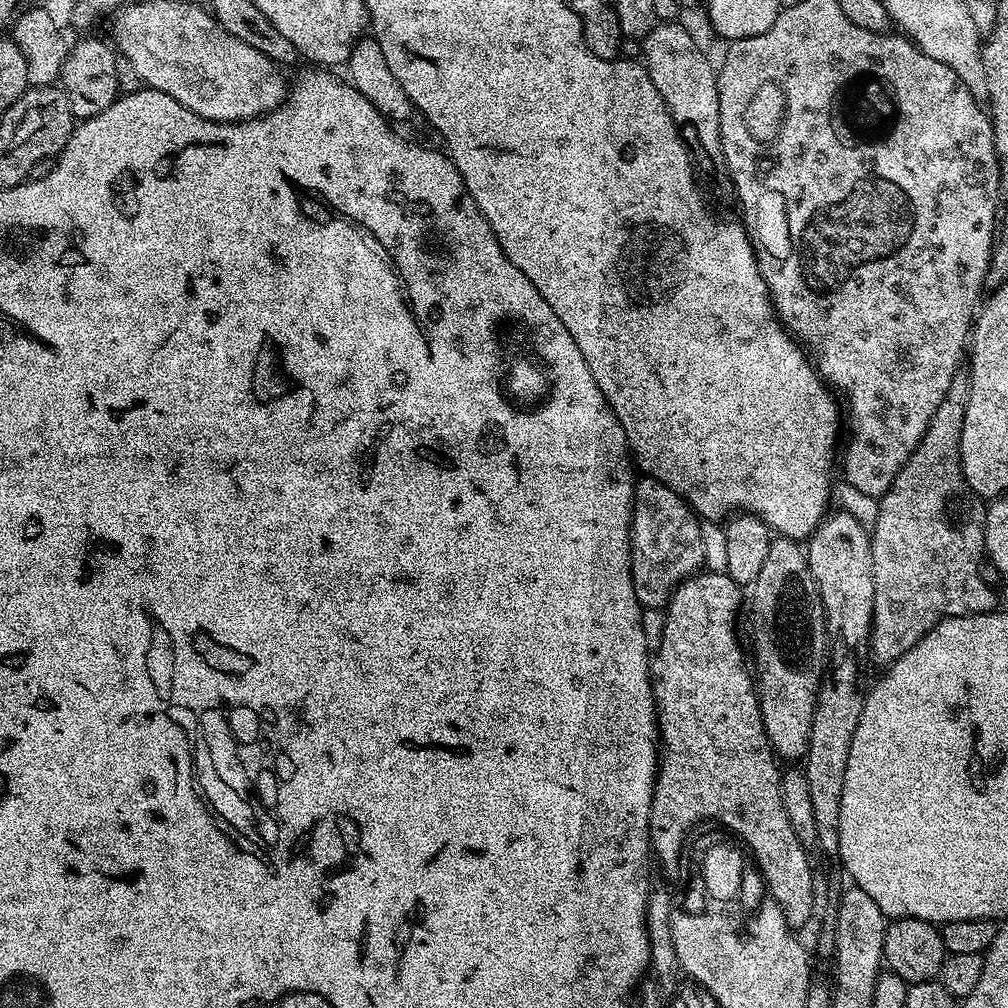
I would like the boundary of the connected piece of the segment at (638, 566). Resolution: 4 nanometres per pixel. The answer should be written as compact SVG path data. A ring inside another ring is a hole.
M652 476L635 481L632 490L632 531L628 538L628 557L632 563L634 594L641 609L667 605L672 591L683 580L704 568L701 521L670 486Z

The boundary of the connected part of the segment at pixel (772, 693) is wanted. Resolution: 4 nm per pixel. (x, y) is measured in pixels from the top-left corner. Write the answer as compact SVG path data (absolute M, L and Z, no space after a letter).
M779 534L773 535L769 542L769 554L766 557L766 562L763 563L762 570L759 571L757 580L750 585L750 592L752 592L752 652L750 648L750 656L754 661L754 680L758 685L762 722L764 723L764 729L768 735L768 741L772 743L773 753L780 758L785 756L788 762L796 762L799 761L808 750L808 735L810 734L810 726L812 725L814 710L816 709L816 695L820 689L820 681L823 680L826 675L826 653L828 651L828 632L824 628L824 607L822 606L822 598L818 594L816 583L808 569L808 558L805 549L801 547L797 541L791 540L788 536L781 536Z

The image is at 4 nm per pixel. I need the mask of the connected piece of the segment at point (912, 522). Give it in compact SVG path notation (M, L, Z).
M957 374L954 382L950 382L950 390L946 390L946 398L942 398L942 406L934 410L934 418L930 418L930 426L926 426L926 434L922 442L910 454L906 466L894 478L893 484L887 493L879 497L879 504L875 510L876 520L871 524L870 535L872 537L872 565L874 566L874 610L872 611L872 635L870 637L870 656L873 661L891 666L898 657L909 652L918 641L926 635L930 629L939 624L942 620L948 620L951 616L976 616L979 612L997 611L996 592L988 588L984 576L980 573L980 556L985 555L984 551L984 525L979 519L964 520L961 524L951 524L948 521L948 496L955 494L959 488L965 487L964 474L960 471L960 443L962 442L962 426L966 418L966 406L968 405L968 377L964 374Z

